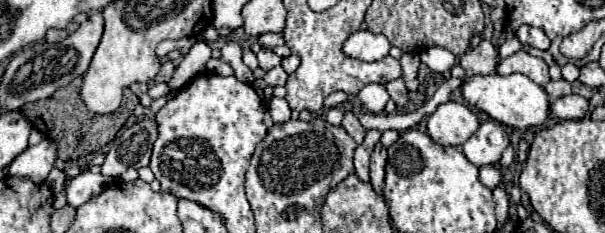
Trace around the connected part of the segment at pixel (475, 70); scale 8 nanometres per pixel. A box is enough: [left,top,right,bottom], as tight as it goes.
[460,39,498,77]

